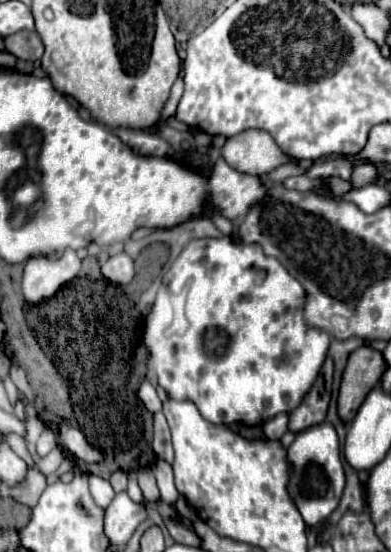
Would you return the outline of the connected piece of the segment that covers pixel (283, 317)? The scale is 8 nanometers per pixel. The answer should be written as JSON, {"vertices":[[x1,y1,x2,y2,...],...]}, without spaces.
{"vertices":[[222,237,222,239,192,239,186,249,180,253,180,257,172,263,172,267,168,269,168,273,162,277,162,285,158,289,156,301,146,317,146,327,144,327,144,345,148,349,148,365,156,371,158,375,158,383,160,387,164,387,164,391,172,397,172,399,194,399,196,407,202,411,202,417,208,419,210,423,246,423,246,425,260,425,268,419,272,419,278,413,290,413,292,409,296,409,302,401,302,397,306,395,306,391,310,391,314,379,318,377,318,371,326,359,326,351,330,345,330,335,326,331,318,331,318,329,308,329,306,321,304,321,304,301,306,301,306,291,304,287,288,275,288,271,276,261,264,255,262,247,254,245,246,245,240,241,234,241,230,237]]}

